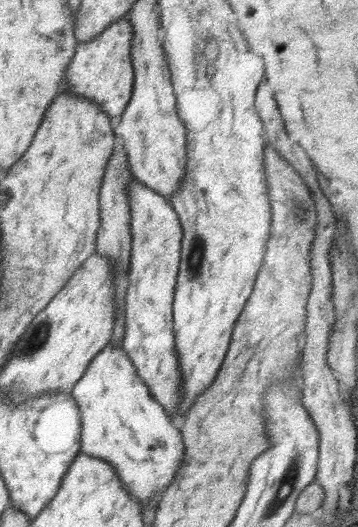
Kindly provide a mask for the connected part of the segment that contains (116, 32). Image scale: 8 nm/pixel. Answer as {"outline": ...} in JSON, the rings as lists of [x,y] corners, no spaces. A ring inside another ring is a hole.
{"outline":[[[122,17],[110,23],[94,39],[78,42],[74,56],[65,69],[65,88],[80,97],[92,99],[110,117],[122,116],[134,88],[134,69],[130,59],[133,39],[134,29],[130,21]]]}

